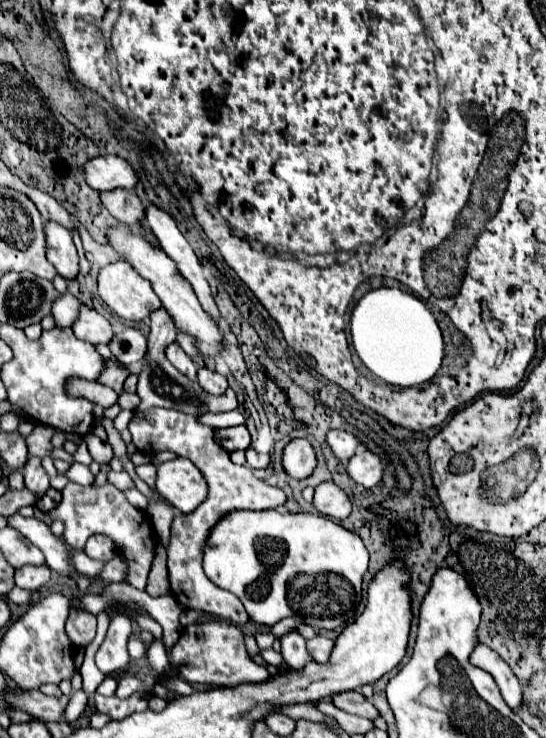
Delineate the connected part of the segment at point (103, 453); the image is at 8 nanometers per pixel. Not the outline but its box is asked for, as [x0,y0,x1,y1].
[86,433,114,465]

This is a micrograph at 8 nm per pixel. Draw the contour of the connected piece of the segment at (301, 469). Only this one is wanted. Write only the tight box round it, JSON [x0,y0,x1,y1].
[282,439,316,479]

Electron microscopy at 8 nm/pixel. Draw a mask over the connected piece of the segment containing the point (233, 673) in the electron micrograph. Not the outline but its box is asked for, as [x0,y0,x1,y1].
[170,619,268,687]

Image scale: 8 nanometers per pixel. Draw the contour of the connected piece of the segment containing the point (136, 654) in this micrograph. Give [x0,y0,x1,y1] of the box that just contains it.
[127,639,145,659]

